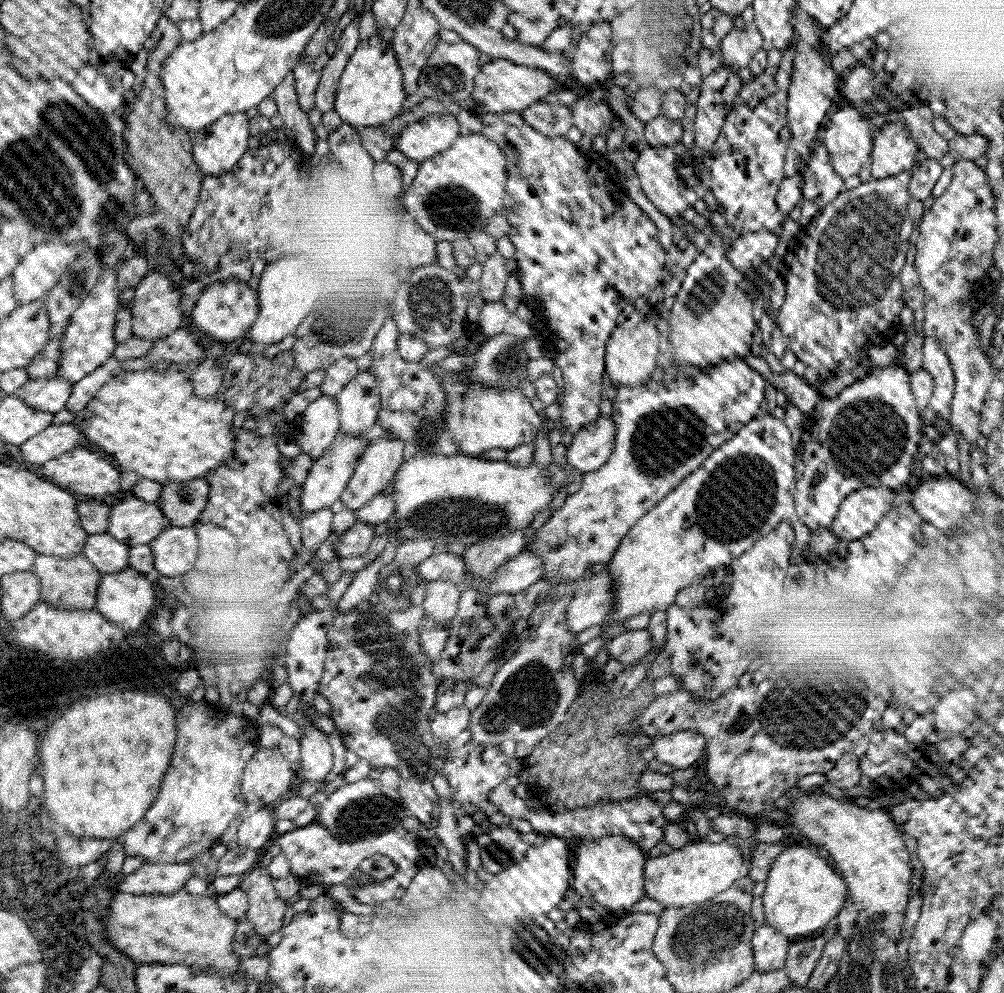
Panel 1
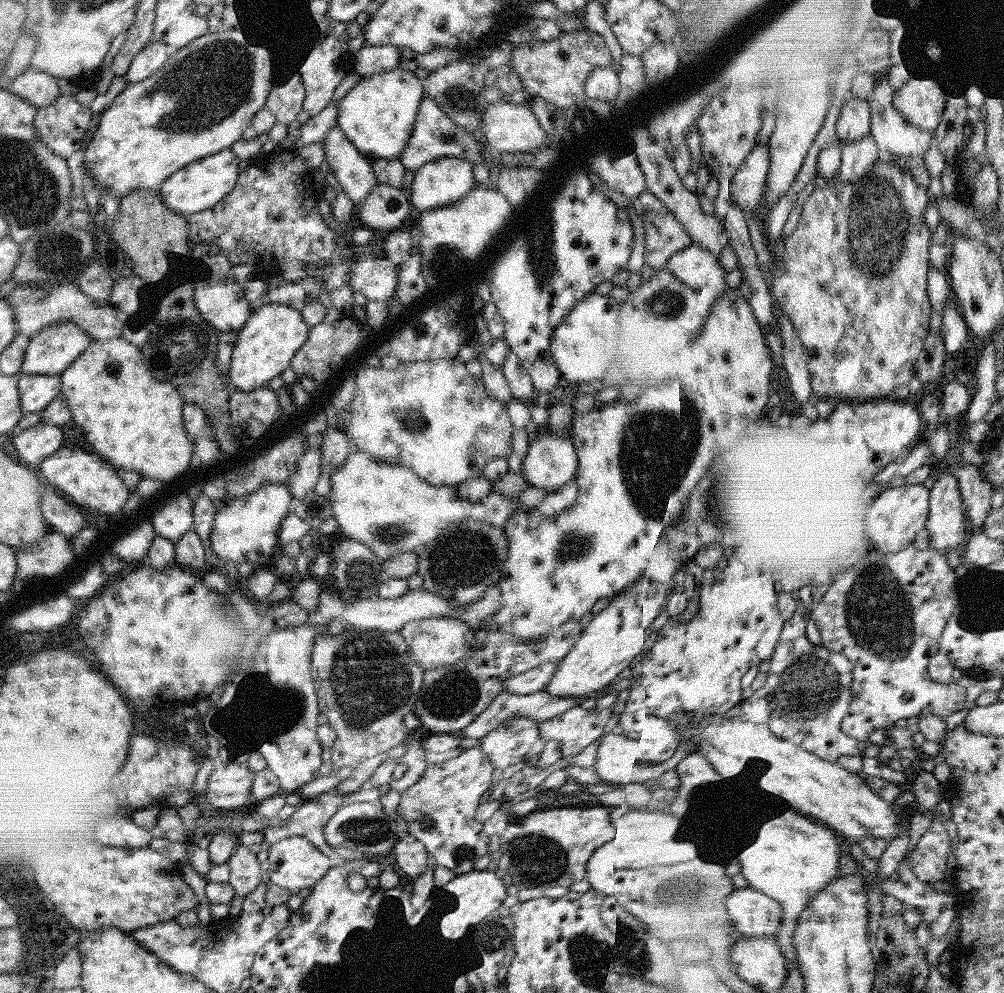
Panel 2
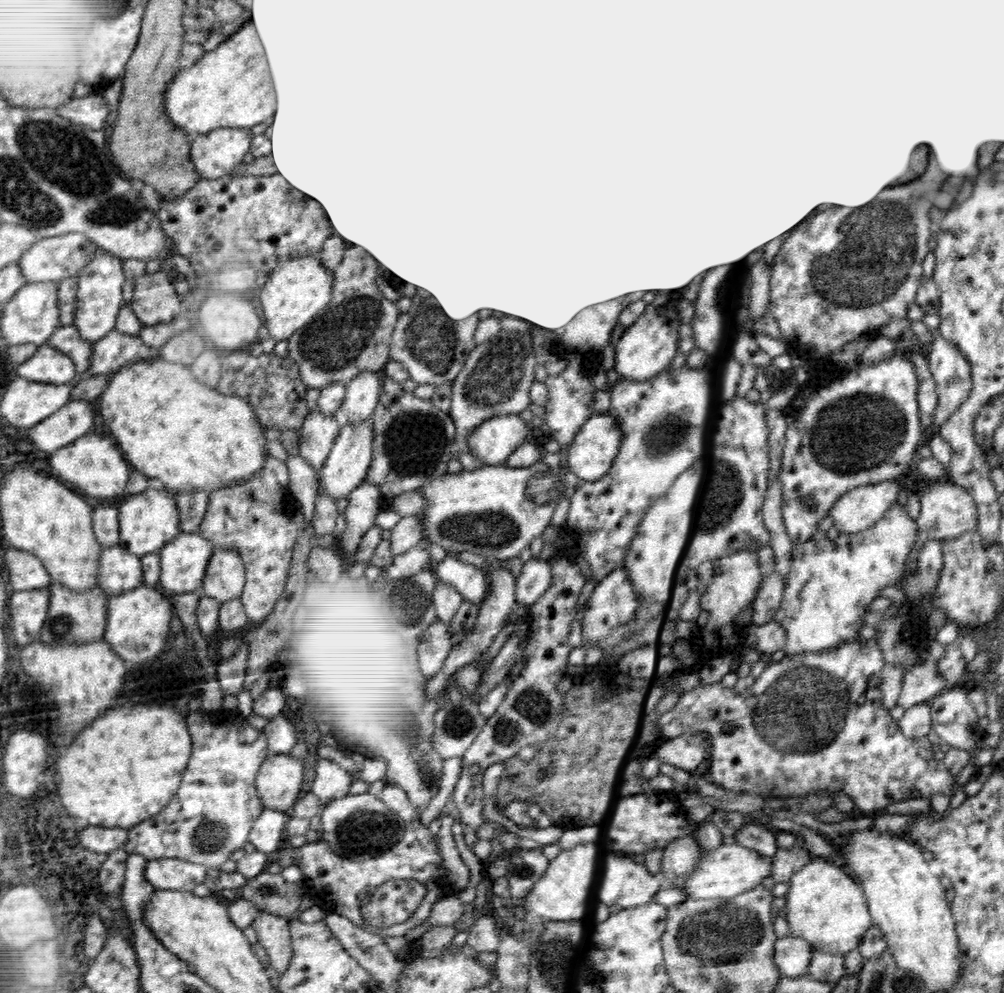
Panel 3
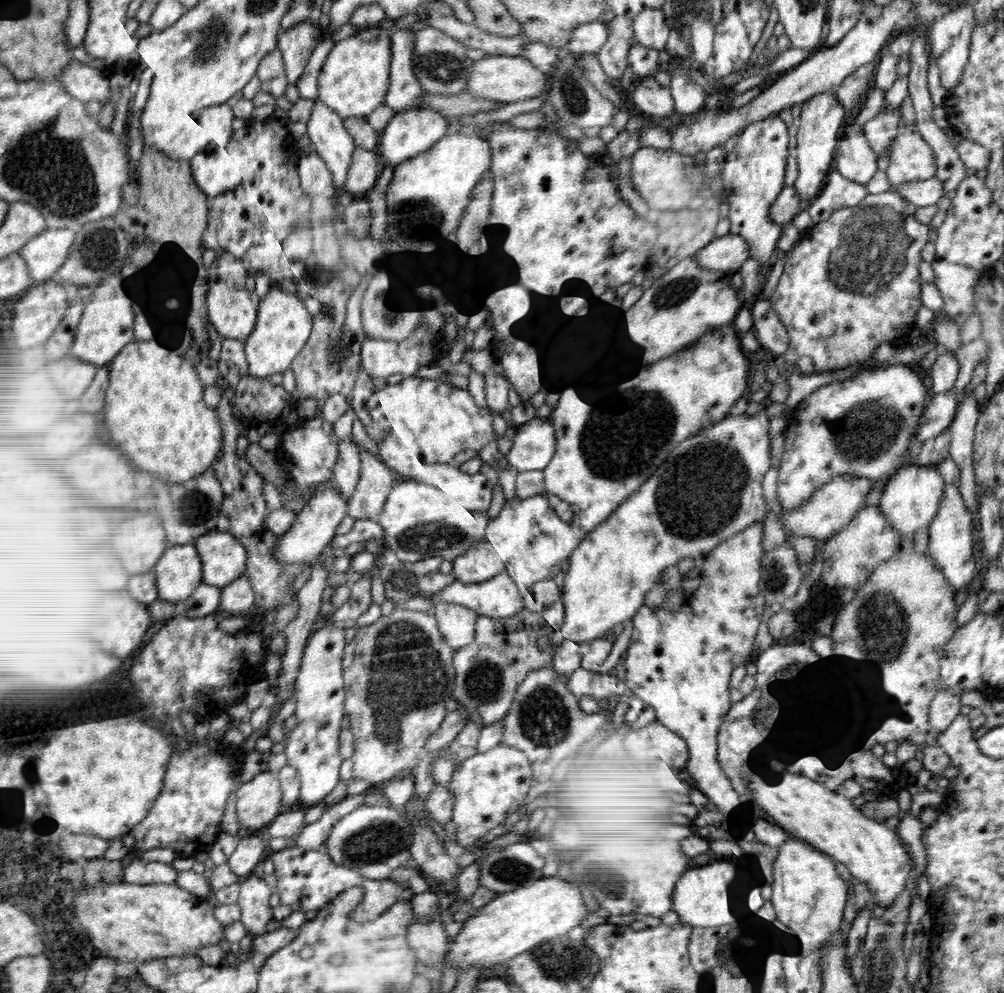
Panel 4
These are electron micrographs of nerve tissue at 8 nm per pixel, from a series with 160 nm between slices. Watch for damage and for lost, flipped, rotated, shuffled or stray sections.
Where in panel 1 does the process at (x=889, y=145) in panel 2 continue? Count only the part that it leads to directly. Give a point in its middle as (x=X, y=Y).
(x=924, y=183)

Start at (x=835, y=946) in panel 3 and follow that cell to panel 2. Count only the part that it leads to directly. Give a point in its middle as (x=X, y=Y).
(x=788, y=854)

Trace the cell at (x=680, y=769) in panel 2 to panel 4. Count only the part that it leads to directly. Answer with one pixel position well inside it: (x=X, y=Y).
(x=679, y=670)

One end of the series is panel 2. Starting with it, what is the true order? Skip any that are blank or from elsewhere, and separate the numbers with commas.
2, 4, 1, 3

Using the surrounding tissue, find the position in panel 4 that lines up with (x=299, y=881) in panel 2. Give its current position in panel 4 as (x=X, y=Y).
(x=307, y=898)

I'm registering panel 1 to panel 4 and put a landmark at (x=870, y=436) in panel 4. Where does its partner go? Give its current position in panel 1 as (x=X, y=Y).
(x=870, y=446)

